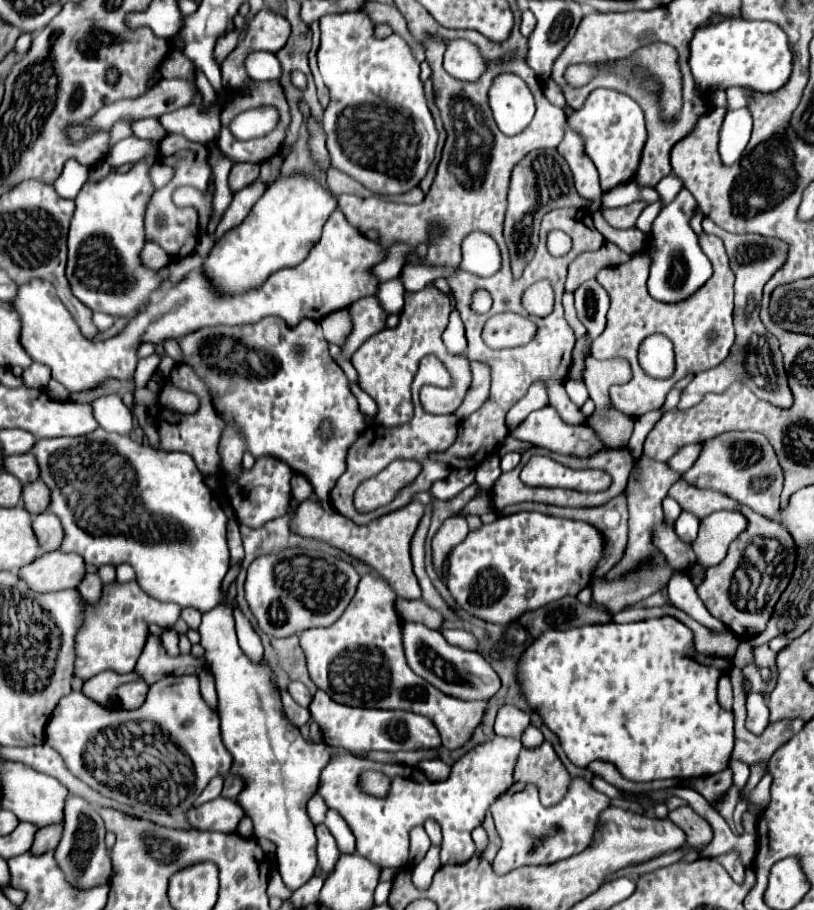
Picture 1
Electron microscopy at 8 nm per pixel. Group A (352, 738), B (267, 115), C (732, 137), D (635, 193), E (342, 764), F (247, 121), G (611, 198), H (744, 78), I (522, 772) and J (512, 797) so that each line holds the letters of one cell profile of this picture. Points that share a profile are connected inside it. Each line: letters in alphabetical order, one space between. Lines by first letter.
A
B F
C
D G
E
H
I
J

